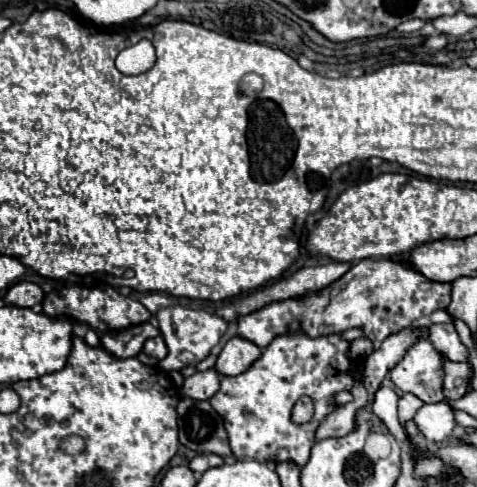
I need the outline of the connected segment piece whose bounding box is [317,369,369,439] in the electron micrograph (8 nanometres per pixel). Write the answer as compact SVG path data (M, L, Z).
M361 369L357 371L357 381L351 393L355 399L347 405L341 405L335 413L331 413L321 423L321 427L317 429L317 439L331 439L331 437L337 439L339 435L349 435L351 431L355 431L355 415L359 409L363 409L365 401L369 399L367 389L363 387L363 381L361 381Z

